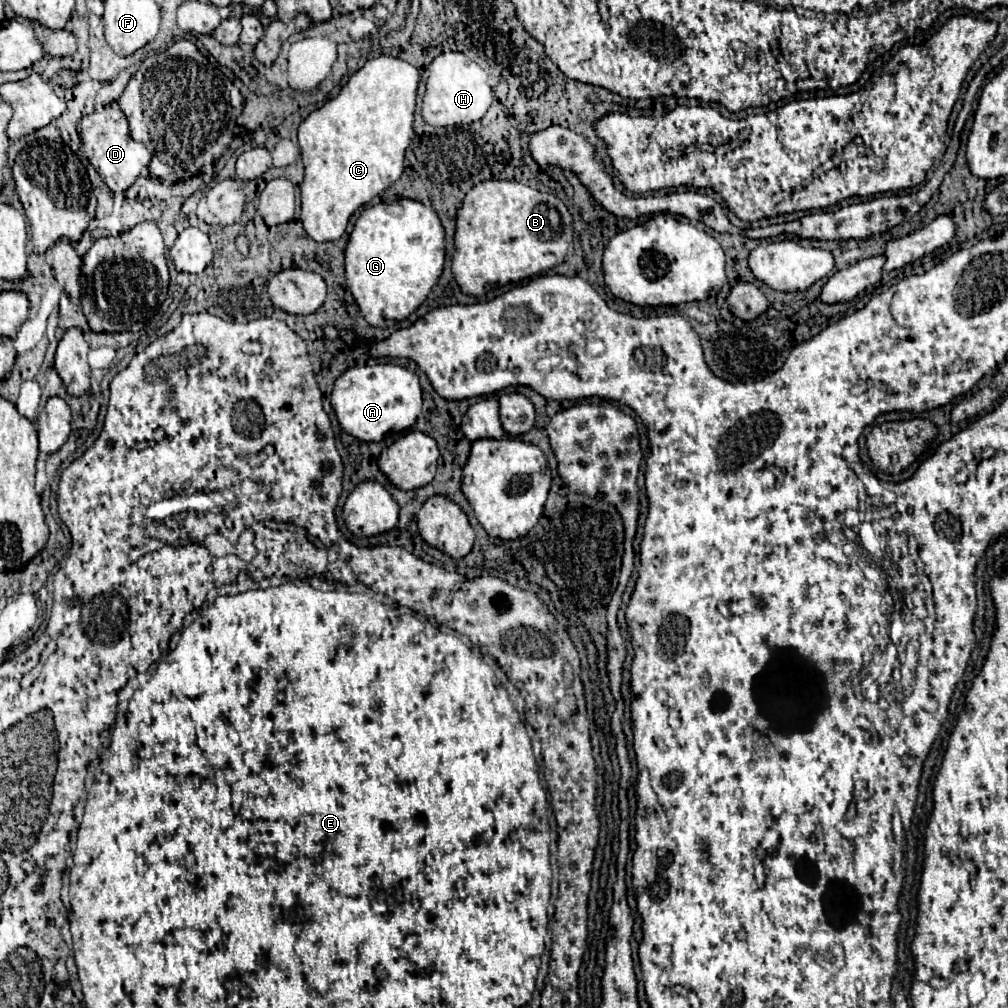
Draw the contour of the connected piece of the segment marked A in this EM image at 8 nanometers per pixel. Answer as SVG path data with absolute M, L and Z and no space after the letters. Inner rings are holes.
M364 364L348 368L334 382L330 400L340 426L362 442L380 442L386 432L408 430L422 412L418 376L396 364Z

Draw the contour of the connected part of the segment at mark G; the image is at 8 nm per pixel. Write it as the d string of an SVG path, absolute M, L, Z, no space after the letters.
M416 200L366 208L346 246L346 284L370 326L390 328L414 314L442 276L446 260L444 226L438 214Z

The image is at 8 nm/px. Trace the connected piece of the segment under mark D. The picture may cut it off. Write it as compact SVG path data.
M116 102L106 106L106 108L94 110L90 116L84 116L80 120L78 134L82 138L82 148L84 148L86 158L96 168L96 172L102 178L102 182L114 194L126 192L136 182L138 174L142 172L142 168L148 166L148 162L152 158L152 154L148 152L148 148L144 144L140 144L140 142L130 138L126 116L122 114L122 110L120 110L120 106Z

